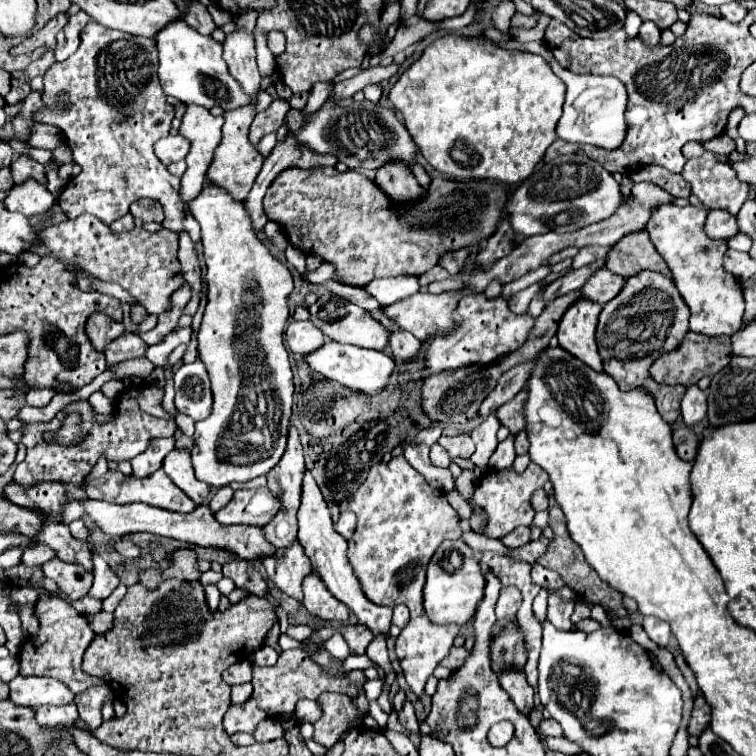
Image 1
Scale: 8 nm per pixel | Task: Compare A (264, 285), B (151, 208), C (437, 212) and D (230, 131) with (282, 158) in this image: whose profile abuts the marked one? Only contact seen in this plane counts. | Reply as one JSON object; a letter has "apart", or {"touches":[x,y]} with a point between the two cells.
{"A":{"touches":[250,216]},"B":"apart","C":{"touches":[279,174]},"D":{"touches":[255,179]}}

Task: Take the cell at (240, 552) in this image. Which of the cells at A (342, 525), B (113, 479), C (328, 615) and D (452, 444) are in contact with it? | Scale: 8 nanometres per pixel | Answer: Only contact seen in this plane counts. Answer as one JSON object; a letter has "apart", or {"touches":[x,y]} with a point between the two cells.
{"A":"apart","B":{"touches":[144,504]},"C":"apart","D":"apart"}

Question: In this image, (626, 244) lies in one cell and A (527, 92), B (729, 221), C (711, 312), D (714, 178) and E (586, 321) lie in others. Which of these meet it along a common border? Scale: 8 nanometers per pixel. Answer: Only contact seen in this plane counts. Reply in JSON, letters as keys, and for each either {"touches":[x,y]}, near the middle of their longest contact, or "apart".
{"A":"apart","B":"apart","C":{"touches":[658,252]},"D":"apart","E":"apart"}

